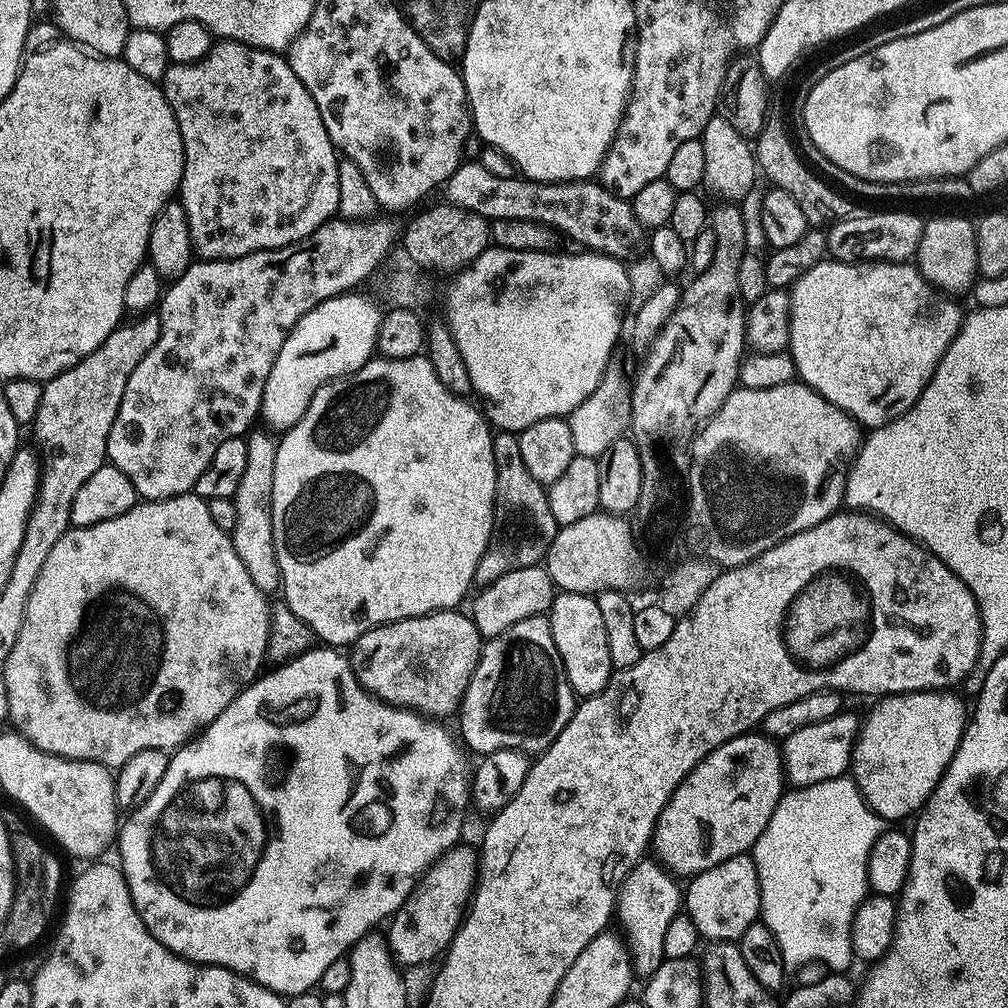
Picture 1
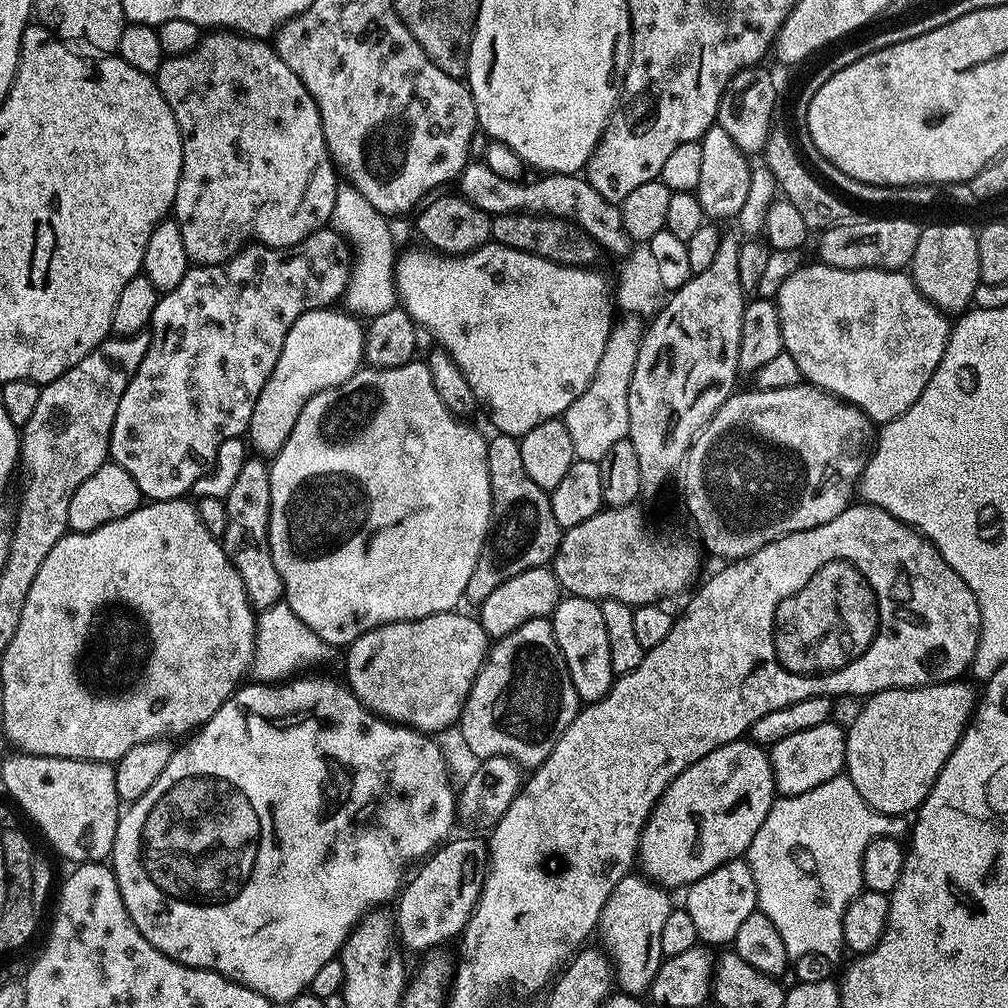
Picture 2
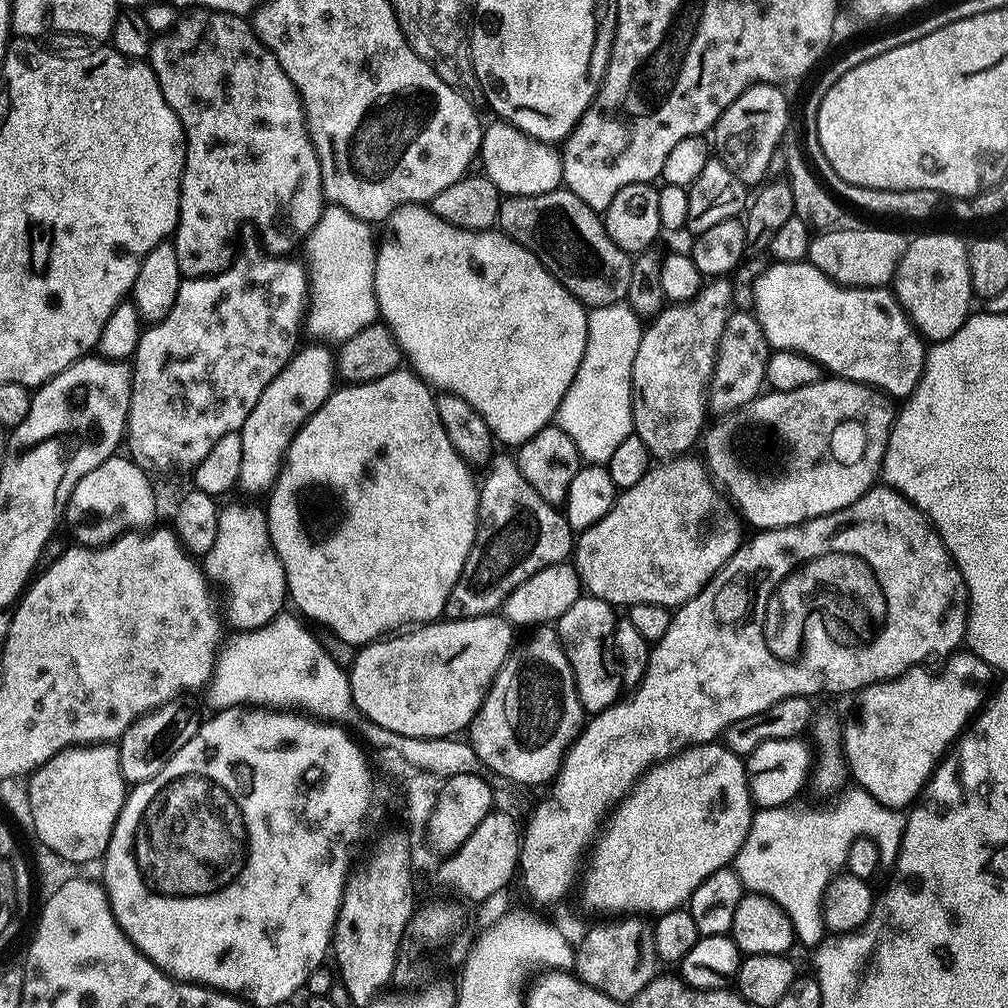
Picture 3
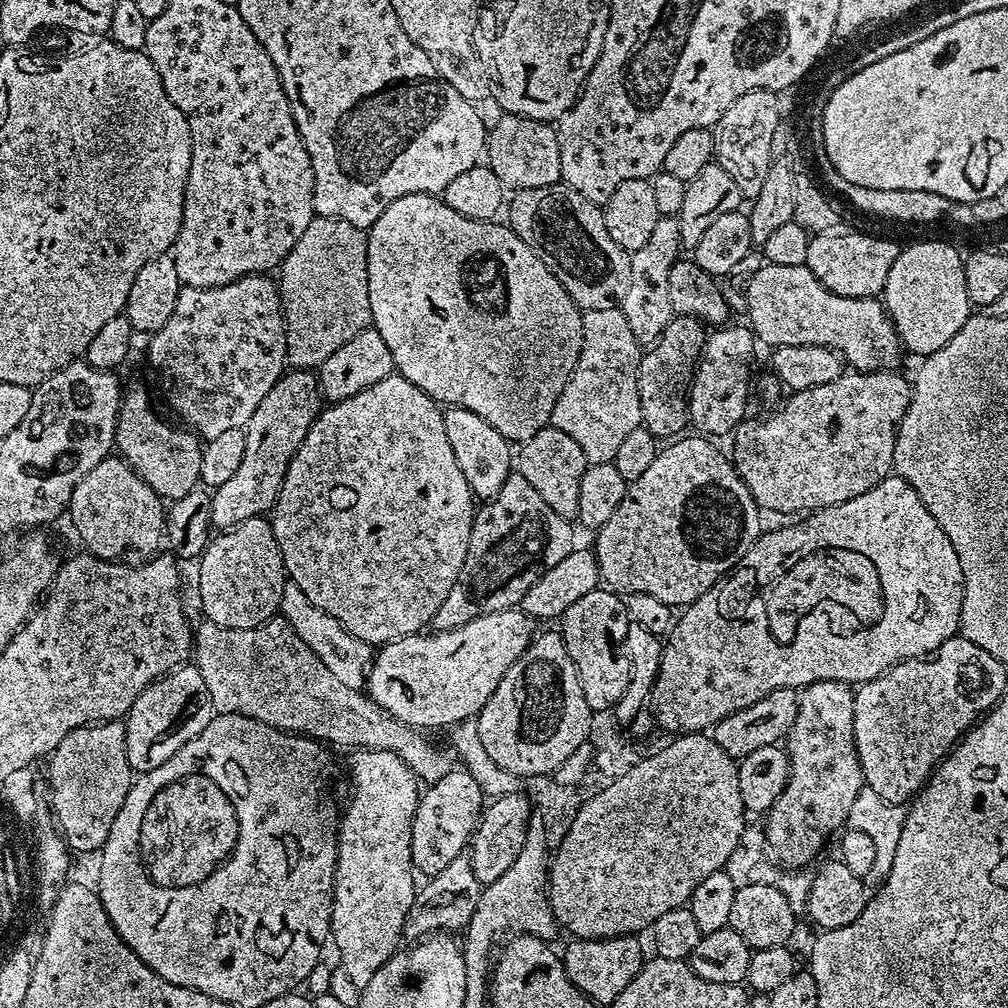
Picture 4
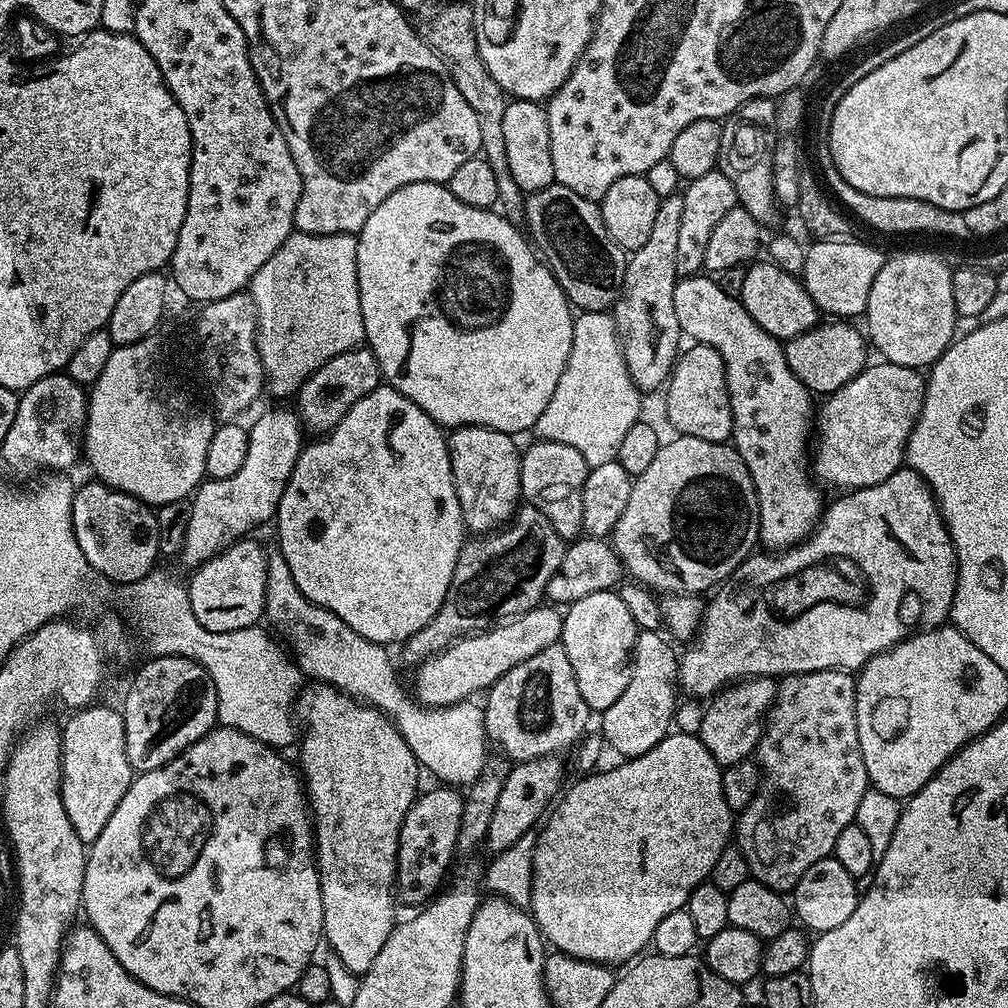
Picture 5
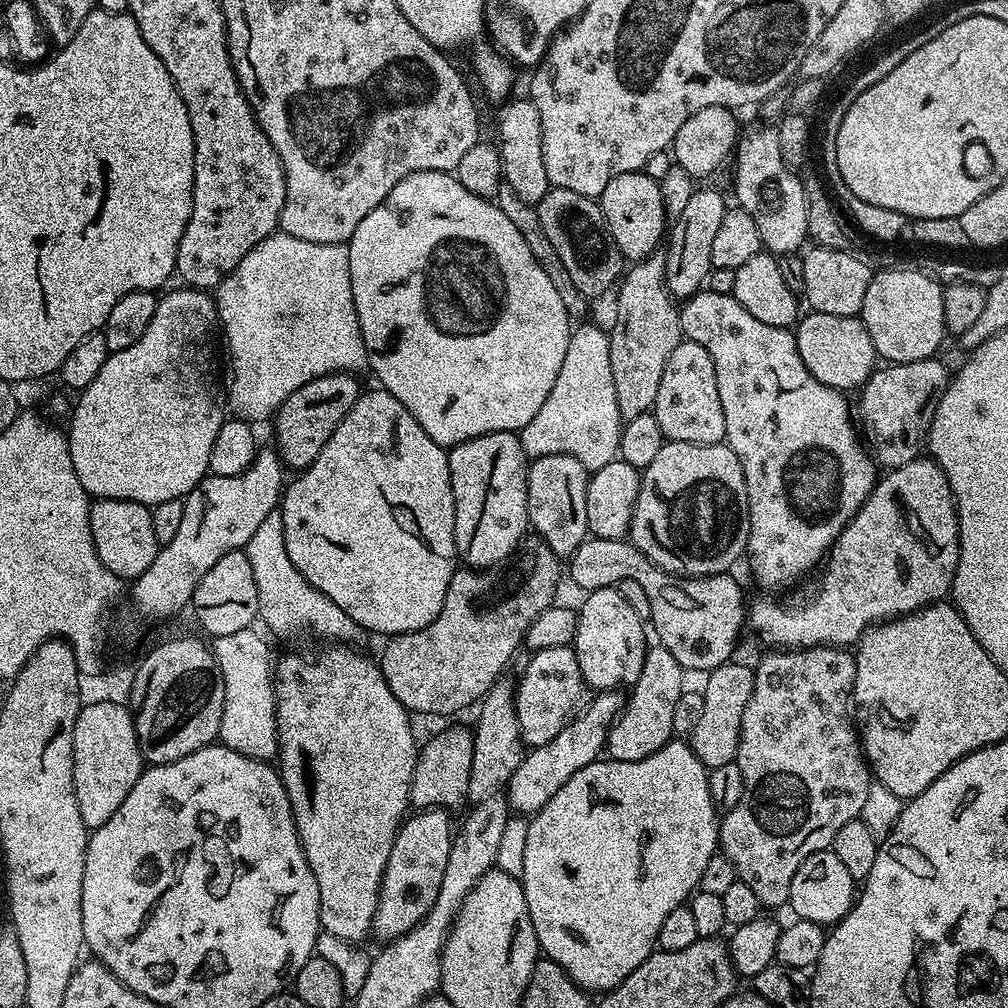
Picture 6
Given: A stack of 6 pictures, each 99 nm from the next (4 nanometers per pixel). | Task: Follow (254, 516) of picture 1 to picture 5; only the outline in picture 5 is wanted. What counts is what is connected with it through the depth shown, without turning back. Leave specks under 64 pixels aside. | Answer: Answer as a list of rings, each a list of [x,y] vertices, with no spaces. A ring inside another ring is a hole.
[[[245,538],[234,542],[226,550],[222,550],[214,558],[205,560],[195,569],[192,581],[187,581],[186,587],[190,594],[190,606],[194,610],[194,618],[206,626],[206,630],[215,632],[229,632],[242,630],[261,623],[264,616],[264,603],[266,602],[266,566],[268,565],[268,552],[256,538]]]

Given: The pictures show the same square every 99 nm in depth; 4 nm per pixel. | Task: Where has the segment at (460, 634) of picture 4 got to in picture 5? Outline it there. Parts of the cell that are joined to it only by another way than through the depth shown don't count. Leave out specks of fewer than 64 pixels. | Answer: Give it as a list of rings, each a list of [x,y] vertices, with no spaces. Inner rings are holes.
[[[541,606],[531,608],[521,616],[513,616],[507,622],[501,622],[483,632],[461,638],[415,669],[415,699],[430,708],[445,708],[475,697],[475,692],[483,693],[491,688],[511,668],[526,662],[526,658],[534,658],[534,654],[559,644],[563,625],[564,612],[559,607]]]

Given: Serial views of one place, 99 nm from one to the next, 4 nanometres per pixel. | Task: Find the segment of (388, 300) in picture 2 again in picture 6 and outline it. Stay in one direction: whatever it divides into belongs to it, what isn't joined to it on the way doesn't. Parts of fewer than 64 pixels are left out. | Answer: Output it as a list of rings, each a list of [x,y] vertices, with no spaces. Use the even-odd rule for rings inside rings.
[[[277,230],[262,242],[258,242],[258,246],[254,246],[254,250],[250,250],[250,254],[246,254],[246,258],[242,258],[242,262],[238,264],[234,271],[225,276],[219,288],[215,289],[214,299],[222,336],[228,339],[228,348],[232,351],[232,372],[236,377],[232,380],[232,389],[229,392],[227,389],[226,404],[235,419],[257,422],[256,420],[264,420],[267,416],[268,419],[275,417],[276,413],[280,411],[280,407],[286,402],[286,398],[290,398],[290,394],[294,394],[294,390],[306,386],[306,382],[314,382],[314,378],[322,378],[326,374],[334,374],[335,372],[360,374],[360,371],[365,371],[368,368],[368,351],[360,333],[358,314],[354,310],[354,294],[350,286],[350,258],[348,257],[347,243],[302,242],[290,234]]]

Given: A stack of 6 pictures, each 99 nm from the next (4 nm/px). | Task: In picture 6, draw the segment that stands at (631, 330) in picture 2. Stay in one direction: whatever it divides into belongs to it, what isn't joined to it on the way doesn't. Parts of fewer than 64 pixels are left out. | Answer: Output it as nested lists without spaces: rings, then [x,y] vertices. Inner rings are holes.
[[[588,323],[573,327],[566,358],[562,358],[562,370],[558,370],[558,378],[550,394],[546,394],[546,402],[542,402],[538,414],[526,422],[518,435],[525,456],[566,454],[578,458],[578,462],[593,473],[617,459],[622,421],[618,398],[614,398],[614,376],[610,374],[609,333]]]

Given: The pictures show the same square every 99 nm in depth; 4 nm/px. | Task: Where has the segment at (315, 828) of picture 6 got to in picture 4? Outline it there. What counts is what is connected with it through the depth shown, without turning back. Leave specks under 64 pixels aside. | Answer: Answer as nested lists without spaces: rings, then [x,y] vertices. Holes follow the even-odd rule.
[[[360,750],[355,753],[352,760],[352,797],[348,800],[348,805],[343,805],[342,811],[338,816],[338,827],[336,829],[336,869],[334,870],[334,882],[332,883],[332,926],[330,929],[331,943],[336,943],[336,952],[340,955],[339,967],[349,976],[350,981],[358,989],[364,988],[378,970],[393,956],[401,947],[404,935],[404,923],[406,914],[410,914],[410,906],[414,902],[418,891],[418,880],[414,875],[412,866],[412,855],[410,854],[410,830],[412,829],[412,819],[416,813],[416,808],[420,805],[421,785],[416,779],[416,775],[398,758],[398,754],[393,752],[383,752],[382,750]]]

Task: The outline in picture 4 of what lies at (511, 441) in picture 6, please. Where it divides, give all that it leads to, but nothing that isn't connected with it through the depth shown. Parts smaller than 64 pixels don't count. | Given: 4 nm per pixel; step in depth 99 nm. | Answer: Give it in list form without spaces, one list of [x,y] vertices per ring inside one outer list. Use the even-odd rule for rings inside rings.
[[[448,406],[443,413],[446,439],[450,441],[450,450],[454,450],[454,459],[458,461],[473,497],[484,502],[491,500],[498,490],[502,490],[502,482],[506,482],[514,468],[514,452],[508,449],[511,448],[510,441],[498,434],[486,418],[478,418],[478,414],[473,414],[471,410]]]

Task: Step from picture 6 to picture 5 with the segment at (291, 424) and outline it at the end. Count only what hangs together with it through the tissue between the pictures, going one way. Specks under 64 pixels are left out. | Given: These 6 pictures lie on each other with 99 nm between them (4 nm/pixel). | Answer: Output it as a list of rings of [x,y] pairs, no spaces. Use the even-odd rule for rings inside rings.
[[[367,346],[351,348],[330,358],[330,362],[318,366],[318,370],[314,370],[314,374],[305,380],[298,393],[298,399],[300,399],[298,411],[303,427],[309,433],[316,432],[312,434],[331,432],[334,426],[338,426],[338,422],[342,422],[342,418],[346,418],[350,406],[354,406],[354,402],[358,402],[358,398],[370,394],[375,388],[381,387],[381,384],[382,377],[378,358]]]

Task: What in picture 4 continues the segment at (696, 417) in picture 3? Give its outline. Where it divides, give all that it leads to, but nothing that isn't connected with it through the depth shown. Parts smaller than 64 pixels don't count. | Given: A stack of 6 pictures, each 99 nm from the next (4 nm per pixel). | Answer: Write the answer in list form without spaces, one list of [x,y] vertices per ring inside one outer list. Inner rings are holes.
[[[673,317],[666,330],[659,337],[655,344],[651,345],[640,359],[639,374],[639,400],[642,406],[643,427],[650,429],[652,435],[657,438],[672,438],[679,435],[687,427],[687,390],[692,381],[692,375],[696,369],[700,352],[704,347],[706,337],[705,329],[699,321],[692,317]]]

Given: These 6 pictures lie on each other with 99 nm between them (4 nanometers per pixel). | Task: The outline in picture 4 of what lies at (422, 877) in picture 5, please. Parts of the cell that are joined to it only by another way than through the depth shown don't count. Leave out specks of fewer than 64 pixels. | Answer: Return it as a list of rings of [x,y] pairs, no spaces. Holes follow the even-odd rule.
[[[453,770],[446,774],[446,778],[438,778],[438,782],[427,785],[420,793],[420,805],[416,808],[410,830],[413,869],[424,878],[442,874],[442,870],[446,870],[446,866],[469,847],[485,807],[483,790],[472,775],[463,770]]]

